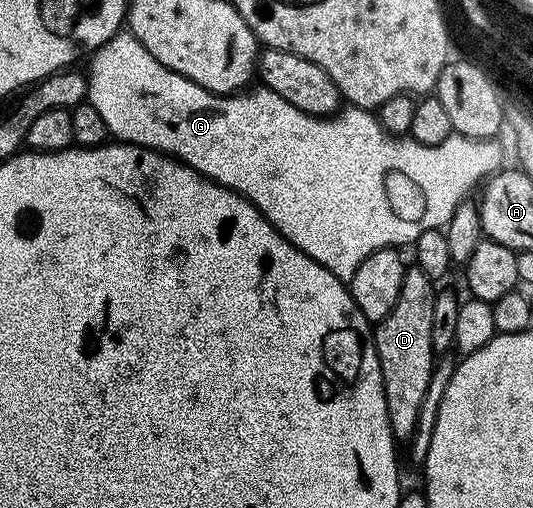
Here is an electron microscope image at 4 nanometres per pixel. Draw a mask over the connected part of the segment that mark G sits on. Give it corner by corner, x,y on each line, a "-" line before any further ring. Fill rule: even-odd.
130,32
115,34
104,46
100,46
98,50
94,51
90,58
91,70
89,69
86,101
91,102
96,116
107,125
112,139
120,142
132,142
135,146
144,146
150,150
158,150
160,154
169,154
172,158
184,162
185,165
192,166
206,178
212,178
217,184
242,194
265,215
273,224
273,228
277,228
277,232
281,232
281,236
285,236
285,240
289,240
298,250
305,252
305,256
317,260
317,264
329,268
329,272
333,272
333,276
337,276
346,283
350,283
353,272
357,272
357,268
361,268
361,260
365,260
365,256
386,246
403,248
406,242
407,245
415,243
421,236
421,232
446,227
453,212
459,207
459,203
470,195
467,193
475,185
476,189
484,179
496,173
504,165
503,150
498,146
498,141
494,137
470,138
452,132
448,138
441,140
441,144
430,146
414,142
409,136
396,137
396,135
390,134
388,130
381,128
378,117
372,111
363,110
360,106
348,105
326,118
318,118
312,114
301,112
301,108
293,108
293,104
289,104
289,100
281,100
281,96
277,96
277,92
266,88
258,88
259,90
251,88
237,94
214,94
201,88
201,84
193,84
193,80
165,68
165,64
161,64
161,60
157,60
157,56
153,56
153,52
149,52
149,48
145,48
145,44
141,44
141,40
137,40
135,35

